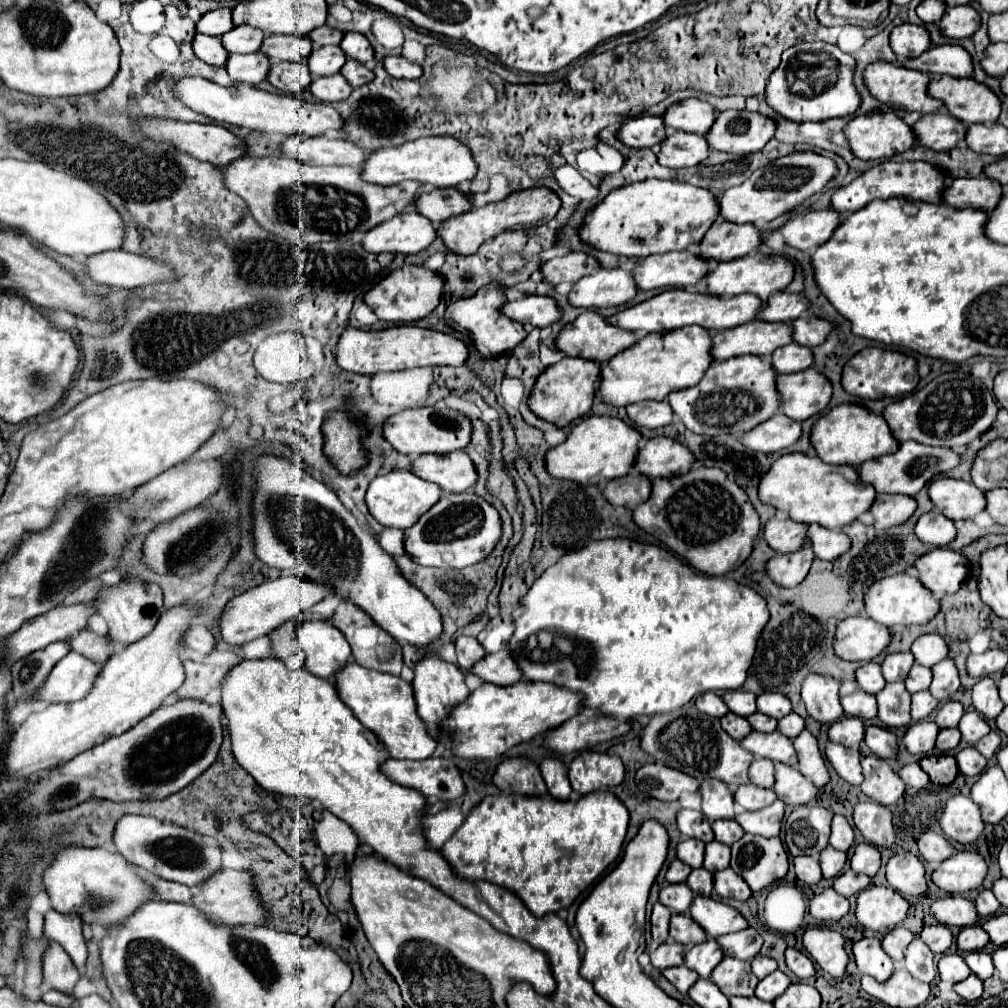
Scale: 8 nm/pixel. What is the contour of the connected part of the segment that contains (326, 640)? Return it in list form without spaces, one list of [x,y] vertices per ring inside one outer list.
[[[301,621],[297,639],[305,653],[305,669],[313,675],[333,679],[333,673],[351,659],[345,635],[329,621]]]

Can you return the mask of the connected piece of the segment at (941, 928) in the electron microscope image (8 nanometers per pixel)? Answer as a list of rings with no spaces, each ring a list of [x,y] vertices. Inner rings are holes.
[[[929,925],[921,931],[921,941],[933,951],[933,953],[945,953],[953,941],[953,933],[945,925]]]

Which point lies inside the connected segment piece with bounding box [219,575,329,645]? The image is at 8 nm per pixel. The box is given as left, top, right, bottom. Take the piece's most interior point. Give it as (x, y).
(256, 612)

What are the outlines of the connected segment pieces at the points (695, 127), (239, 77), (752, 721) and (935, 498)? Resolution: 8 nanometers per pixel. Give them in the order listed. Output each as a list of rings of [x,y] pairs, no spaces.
[[[683,99],[679,103],[669,105],[669,109],[663,113],[665,127],[697,135],[705,135],[713,121],[715,121],[713,107],[701,99]]]
[[[257,51],[249,55],[229,55],[225,69],[235,83],[259,85],[267,77],[269,65],[271,61],[261,51]]]
[[[759,711],[751,713],[751,715],[747,717],[747,721],[749,721],[749,725],[751,725],[755,731],[769,733],[769,731],[775,731],[775,729],[777,729],[777,719],[773,719],[773,717],[767,717],[767,715],[759,713]]]
[[[935,479],[929,485],[929,499],[951,521],[973,519],[985,509],[985,495],[971,481],[961,479]]]

